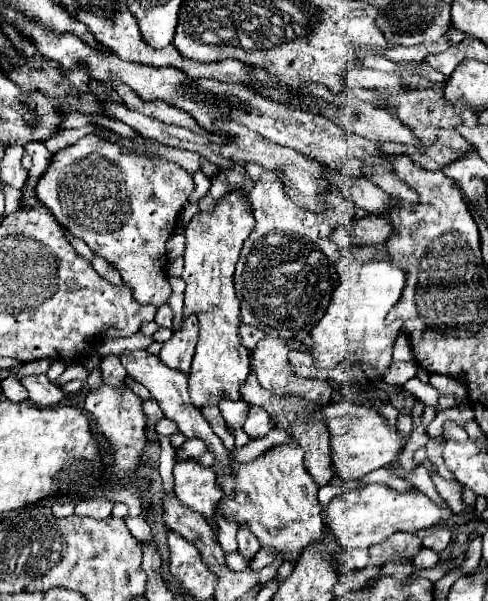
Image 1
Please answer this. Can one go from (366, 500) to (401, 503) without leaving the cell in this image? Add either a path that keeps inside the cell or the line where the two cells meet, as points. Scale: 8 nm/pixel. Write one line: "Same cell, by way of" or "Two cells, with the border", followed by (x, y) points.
Same cell, by way of (400, 504)

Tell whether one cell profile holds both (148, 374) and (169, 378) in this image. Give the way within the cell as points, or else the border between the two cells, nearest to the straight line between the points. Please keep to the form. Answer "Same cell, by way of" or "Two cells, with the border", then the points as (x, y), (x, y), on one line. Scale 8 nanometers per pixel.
Same cell, by way of (158, 376)

